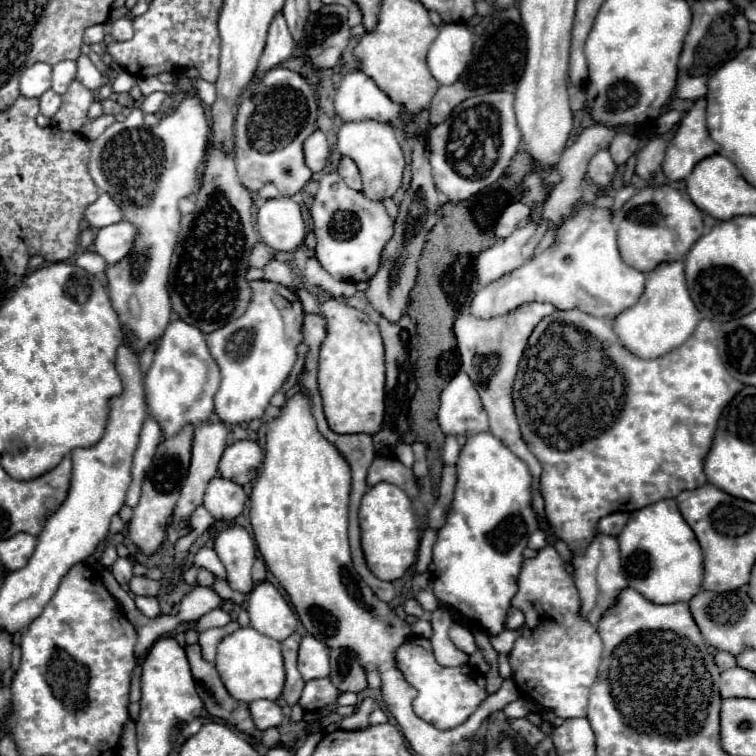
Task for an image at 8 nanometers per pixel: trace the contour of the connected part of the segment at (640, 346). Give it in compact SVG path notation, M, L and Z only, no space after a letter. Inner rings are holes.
M665 262L649 274L639 302L615 318L613 330L619 342L623 342L623 348L631 350L637 358L659 358L675 350L675 346L681 346L693 334L699 320L701 314L691 302L685 284L683 262Z

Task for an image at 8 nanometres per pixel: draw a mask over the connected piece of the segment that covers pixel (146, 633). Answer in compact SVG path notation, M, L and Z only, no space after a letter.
M109 570L101 572L101 580L107 586L107 590L113 594L113 598L119 602L123 614L127 616L127 620L133 624L133 628L137 630L137 646L135 652L147 652L151 648L151 644L163 636L173 632L179 626L177 616L169 616L169 614L161 614L157 618L147 618L137 606L135 600L129 596L129 592L125 592L113 578L113 574Z

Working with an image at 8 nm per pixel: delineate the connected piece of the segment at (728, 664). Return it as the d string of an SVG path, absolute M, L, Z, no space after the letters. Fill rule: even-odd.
M717 652L715 662L717 662L717 666L719 666L721 670L727 670L727 668L735 668L735 666L737 666L735 656L729 654L729 652Z

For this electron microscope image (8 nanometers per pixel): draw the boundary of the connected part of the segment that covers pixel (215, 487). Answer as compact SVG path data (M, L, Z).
M215 476L205 490L203 506L213 514L215 520L229 522L243 512L245 500L247 500L245 490L239 484L225 480L221 476Z

